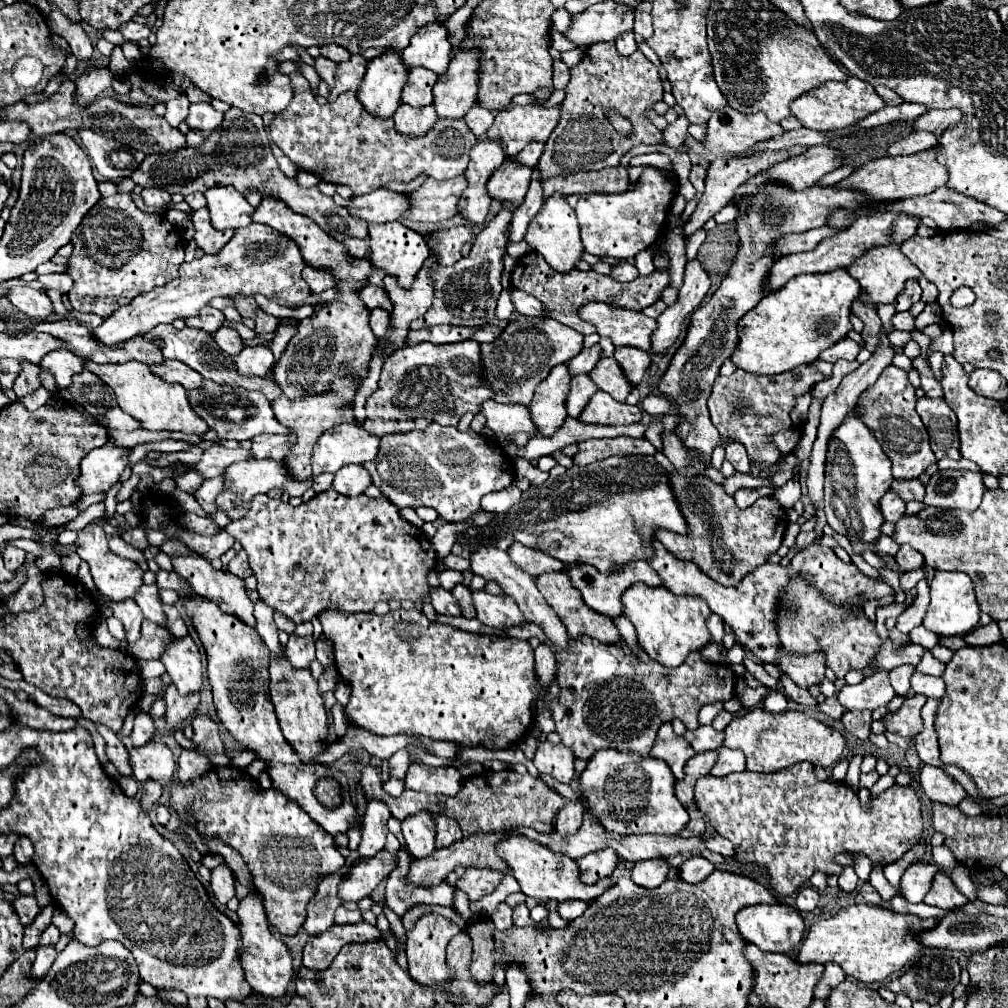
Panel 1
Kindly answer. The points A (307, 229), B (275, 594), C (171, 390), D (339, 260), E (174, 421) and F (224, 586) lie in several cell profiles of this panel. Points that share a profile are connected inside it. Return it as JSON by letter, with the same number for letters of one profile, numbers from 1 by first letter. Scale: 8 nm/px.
{"A":1,"B":2,"C":3,"D":1,"E":3,"F":4}

